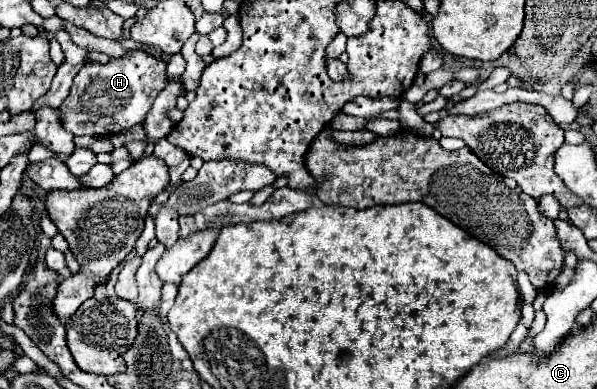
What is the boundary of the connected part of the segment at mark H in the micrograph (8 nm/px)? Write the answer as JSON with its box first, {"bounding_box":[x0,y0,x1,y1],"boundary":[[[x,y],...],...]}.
{"bounding_box":[60,52,166,136],"boundary":[[[128,52],[120,60],[108,64],[86,62],[76,74],[68,100],[60,104],[60,122],[72,134],[110,136],[144,122],[154,98],[166,86],[166,62],[160,62],[146,52]]]}

